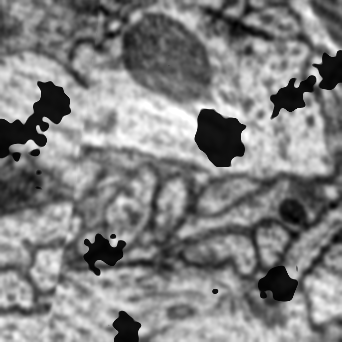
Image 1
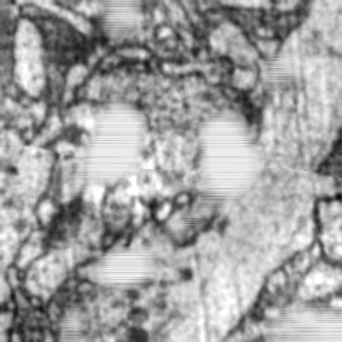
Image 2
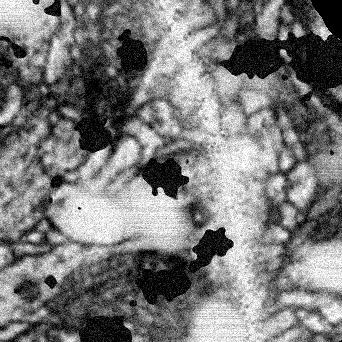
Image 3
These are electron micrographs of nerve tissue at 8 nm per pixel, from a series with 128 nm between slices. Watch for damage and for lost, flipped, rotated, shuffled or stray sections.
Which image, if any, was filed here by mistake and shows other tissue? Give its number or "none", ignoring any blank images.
1

